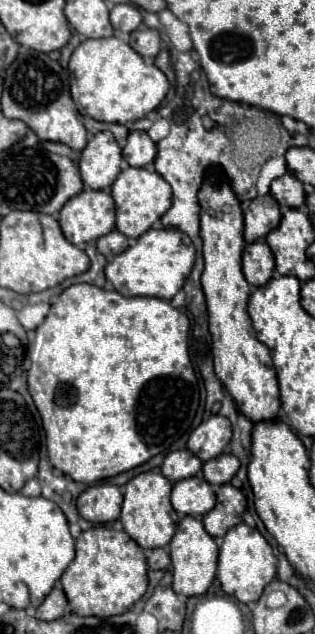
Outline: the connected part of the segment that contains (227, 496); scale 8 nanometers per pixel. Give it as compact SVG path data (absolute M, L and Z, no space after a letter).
M223 484L217 492L217 504L203 516L205 530L215 536L225 536L229 528L241 524L245 512L245 496L231 484Z

